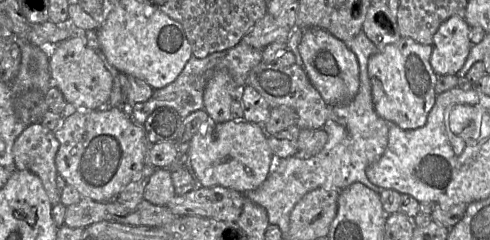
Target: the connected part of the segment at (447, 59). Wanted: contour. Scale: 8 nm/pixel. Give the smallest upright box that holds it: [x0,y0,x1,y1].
[430,16,473,76]

